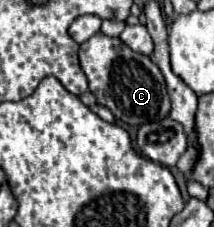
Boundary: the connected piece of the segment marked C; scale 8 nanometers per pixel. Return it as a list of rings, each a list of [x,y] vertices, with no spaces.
[[[97,32],[93,38],[89,38],[87,42],[83,42],[79,46],[79,62],[81,68],[89,80],[89,90],[95,94],[97,102],[107,106],[113,114],[115,120],[121,124],[133,124],[133,126],[141,126],[147,122],[157,122],[169,116],[171,104],[169,104],[169,96],[167,96],[167,88],[165,88],[165,80],[161,70],[151,62],[149,56],[143,54],[135,54],[133,50],[129,50],[127,46],[123,46],[123,42],[119,38],[109,38],[101,32]]]

